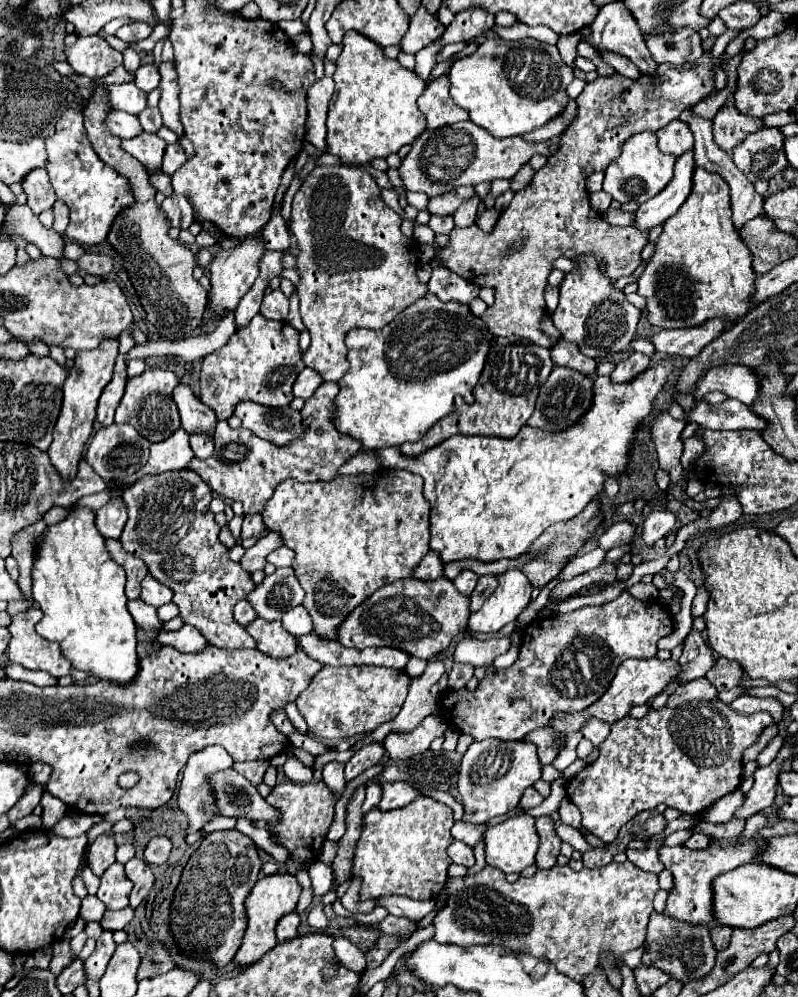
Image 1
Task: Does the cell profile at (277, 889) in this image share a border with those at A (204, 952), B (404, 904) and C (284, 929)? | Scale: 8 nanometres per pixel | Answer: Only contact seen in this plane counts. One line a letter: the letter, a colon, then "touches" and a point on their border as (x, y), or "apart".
A: touches (245, 916)
B: apart
C: touches (277, 922)

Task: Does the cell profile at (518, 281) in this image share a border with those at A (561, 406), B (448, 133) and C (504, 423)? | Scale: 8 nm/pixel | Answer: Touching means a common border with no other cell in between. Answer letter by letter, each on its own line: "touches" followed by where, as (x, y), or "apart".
A: apart
B: touches (557, 147)
C: touches (525, 339)

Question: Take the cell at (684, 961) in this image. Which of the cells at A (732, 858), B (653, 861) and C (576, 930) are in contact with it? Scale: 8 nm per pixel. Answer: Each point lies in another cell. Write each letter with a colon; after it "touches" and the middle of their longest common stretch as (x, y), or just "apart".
A: touches (686, 920)
B: apart
C: touches (646, 928)

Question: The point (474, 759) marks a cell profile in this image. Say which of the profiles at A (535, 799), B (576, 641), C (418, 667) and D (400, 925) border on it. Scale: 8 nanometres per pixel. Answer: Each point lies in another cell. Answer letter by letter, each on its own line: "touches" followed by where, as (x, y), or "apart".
A: touches (522, 793)
B: touches (498, 738)
C: apart
D: apart

